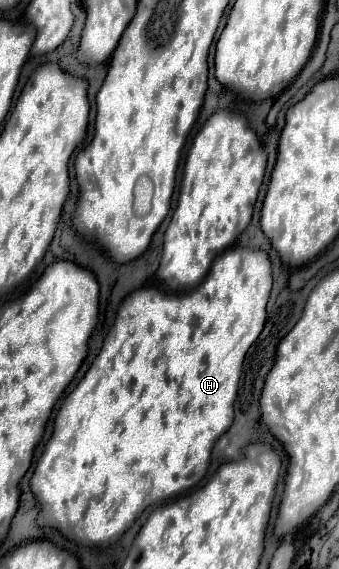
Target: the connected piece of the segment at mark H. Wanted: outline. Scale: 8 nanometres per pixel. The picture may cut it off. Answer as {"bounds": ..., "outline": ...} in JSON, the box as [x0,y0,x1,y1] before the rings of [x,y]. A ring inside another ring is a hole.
{"bounds":[30,247,272,547],"outline":[[[232,247],[226,249],[222,255],[218,255],[218,259],[214,259],[208,275],[204,277],[204,281],[190,289],[188,293],[160,293],[156,289],[140,289],[136,293],[132,293],[118,309],[118,315],[130,315],[132,323],[118,323],[114,321],[112,329],[108,331],[102,351],[98,353],[98,357],[94,359],[94,363],[90,365],[88,373],[84,375],[84,379],[76,385],[76,389],[64,399],[56,421],[54,421],[54,433],[50,437],[50,441],[44,447],[44,453],[34,469],[34,475],[30,479],[30,489],[40,505],[40,515],[38,515],[38,525],[40,527],[56,527],[62,531],[62,534],[73,539],[78,544],[84,546],[109,547],[116,543],[126,529],[134,523],[134,519],[150,505],[170,499],[176,493],[182,493],[190,487],[194,487],[208,471],[210,465],[210,455],[212,455],[212,447],[216,443],[216,439],[232,425],[234,421],[234,401],[236,401],[236,393],[238,393],[238,383],[240,383],[240,375],[242,375],[242,363],[246,357],[246,351],[250,349],[250,345],[258,339],[258,335],[264,329],[266,323],[266,303],[270,297],[270,289],[272,289],[272,271],[270,271],[270,259],[264,251],[256,251],[256,249],[248,249],[248,247]]]}

